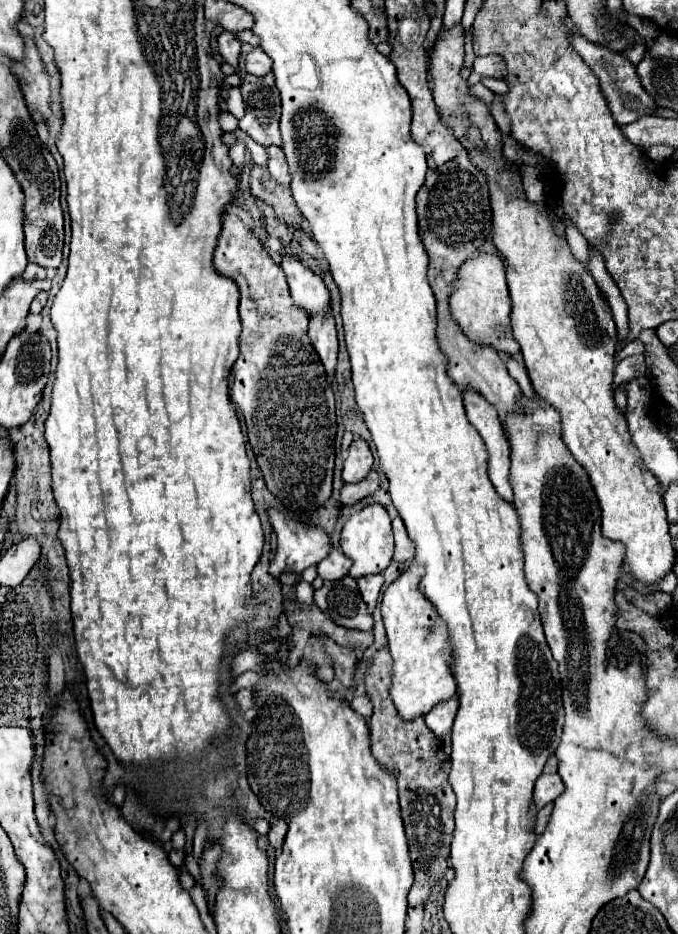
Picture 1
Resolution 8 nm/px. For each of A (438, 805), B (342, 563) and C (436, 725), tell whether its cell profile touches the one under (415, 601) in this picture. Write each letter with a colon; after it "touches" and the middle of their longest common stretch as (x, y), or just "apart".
A: touches (390, 693)
B: apart
C: touches (440, 702)

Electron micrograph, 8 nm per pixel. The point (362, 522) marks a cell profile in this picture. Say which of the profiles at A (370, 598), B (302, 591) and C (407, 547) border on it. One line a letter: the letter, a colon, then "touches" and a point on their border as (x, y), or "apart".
A: touches (369, 574)
B: apart
C: touches (393, 540)

